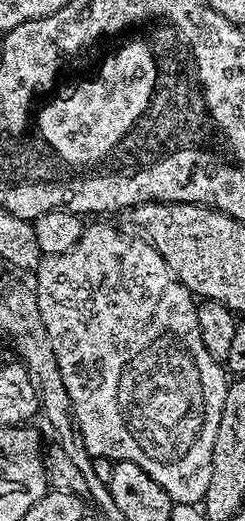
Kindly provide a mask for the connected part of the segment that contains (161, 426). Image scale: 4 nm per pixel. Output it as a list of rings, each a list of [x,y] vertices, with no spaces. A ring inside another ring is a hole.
[[[93,223],[84,228],[75,245],[66,252],[58,255],[46,254],[38,263],[35,272],[37,285],[35,292],[39,303],[39,313],[42,314],[43,323],[47,329],[47,337],[50,338],[52,349],[54,349],[55,360],[58,362],[59,372],[62,373],[63,383],[67,394],[71,397],[73,406],[73,418],[76,420],[76,428],[81,432],[85,442],[87,453],[92,457],[113,458],[113,451],[117,455],[126,455],[127,461],[133,462],[133,455],[129,455],[129,447],[133,451],[145,451],[157,467],[177,467],[177,464],[201,463],[205,459],[205,467],[213,464],[215,453],[215,433],[219,433],[219,421],[223,413],[222,399],[227,397],[227,371],[218,360],[213,358],[203,341],[203,333],[200,332],[198,311],[198,300],[188,287],[182,285],[181,280],[173,274],[173,270],[167,265],[165,258],[154,249],[148,238],[136,239],[133,235],[124,235],[117,227],[109,223]],[[113,439],[129,439],[129,443],[117,443],[113,447]]]

